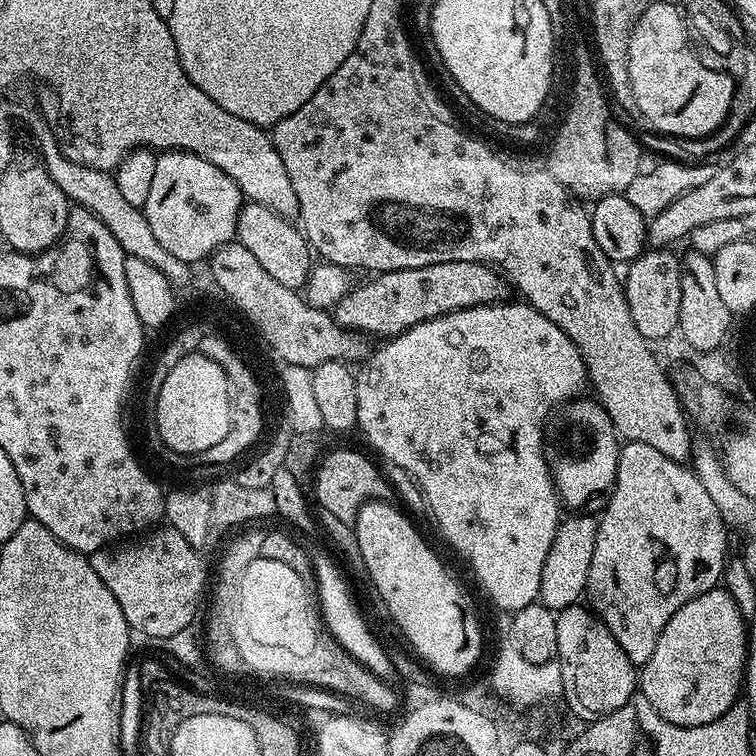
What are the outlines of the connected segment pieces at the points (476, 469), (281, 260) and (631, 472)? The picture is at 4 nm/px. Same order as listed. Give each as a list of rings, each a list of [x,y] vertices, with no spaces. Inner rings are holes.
[[[527,302],[512,304],[482,304],[473,308],[463,308],[457,312],[447,312],[445,316],[435,316],[421,324],[415,324],[398,335],[385,339],[380,349],[373,351],[368,359],[359,365],[355,373],[358,396],[357,425],[364,431],[366,439],[380,456],[385,456],[392,464],[397,464],[404,472],[409,472],[416,479],[418,487],[424,491],[428,499],[428,508],[444,535],[444,540],[457,552],[464,556],[466,563],[472,567],[480,588],[501,608],[501,613],[513,614],[523,607],[537,603],[542,586],[542,566],[546,563],[546,554],[550,554],[550,542],[554,542],[554,534],[562,519],[560,494],[556,491],[556,483],[548,466],[546,455],[546,421],[554,410],[579,397],[586,388],[588,370],[584,365],[578,346],[550,318],[546,318],[538,310],[534,310]]]
[[[245,203],[238,214],[235,239],[262,265],[273,278],[278,278],[282,286],[303,289],[308,283],[308,275],[314,267],[314,253],[304,237],[303,231],[289,217],[274,214],[261,204]]]
[[[646,442],[625,443],[620,449],[616,483],[612,485],[610,495],[607,497],[608,505],[605,506],[604,513],[599,513],[598,516],[594,558],[590,558],[590,578],[586,596],[587,599],[592,599],[591,611],[600,617],[600,621],[610,630],[610,634],[614,634],[614,642],[618,642],[618,646],[622,646],[626,658],[630,658],[630,662],[637,666],[645,664],[650,658],[650,654],[654,654],[654,646],[658,646],[658,638],[662,638],[662,630],[666,630],[666,622],[670,622],[670,618],[674,618],[674,614],[678,610],[682,610],[682,606],[686,606],[686,602],[698,598],[698,594],[706,594],[721,583],[720,575],[724,572],[724,559],[728,556],[730,532],[724,519],[718,514],[718,506],[714,506],[710,494],[706,494],[706,486],[702,486],[695,471],[691,467],[684,467],[688,466],[679,460],[671,460],[666,454],[662,454],[662,450],[654,450],[654,446],[646,446]]]

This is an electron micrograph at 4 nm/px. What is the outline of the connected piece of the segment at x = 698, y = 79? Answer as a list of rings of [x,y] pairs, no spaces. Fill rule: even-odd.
[[[654,2],[638,18],[630,34],[628,51],[627,87],[632,87],[632,96],[640,107],[640,112],[649,120],[657,133],[672,138],[708,137],[726,120],[731,106],[733,82],[727,72],[707,69],[702,66],[693,45],[688,44],[688,28],[684,25],[685,13],[671,2]]]

